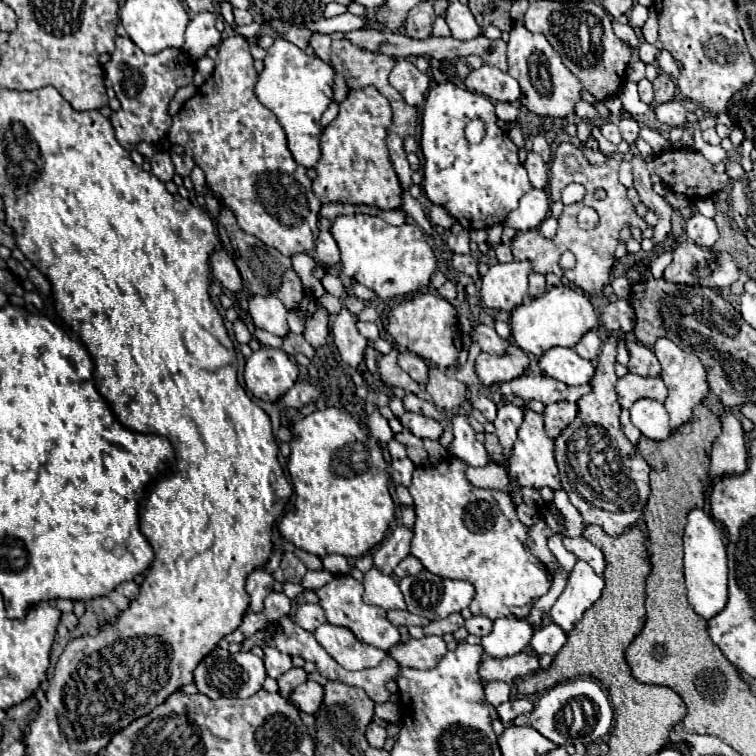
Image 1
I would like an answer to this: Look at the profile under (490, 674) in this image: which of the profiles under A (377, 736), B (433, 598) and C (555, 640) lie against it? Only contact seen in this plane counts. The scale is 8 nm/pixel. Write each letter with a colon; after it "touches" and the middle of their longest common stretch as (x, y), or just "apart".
A: apart
B: apart
C: touches (533, 653)

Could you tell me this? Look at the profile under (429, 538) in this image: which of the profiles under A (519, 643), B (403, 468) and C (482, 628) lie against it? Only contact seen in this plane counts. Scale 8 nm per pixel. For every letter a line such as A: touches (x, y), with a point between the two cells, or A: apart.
A: touches (510, 616)
B: touches (411, 476)
C: touches (484, 616)

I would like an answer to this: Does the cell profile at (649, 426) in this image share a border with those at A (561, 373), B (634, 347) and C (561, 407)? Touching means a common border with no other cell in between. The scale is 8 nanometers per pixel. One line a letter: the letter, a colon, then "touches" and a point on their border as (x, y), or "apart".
A: apart
B: apart
C: apart

